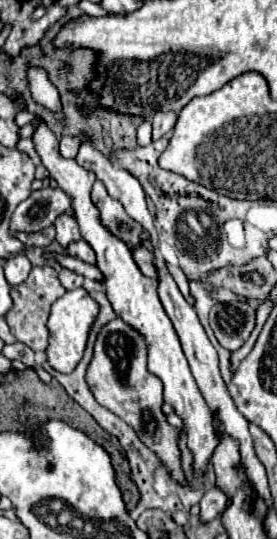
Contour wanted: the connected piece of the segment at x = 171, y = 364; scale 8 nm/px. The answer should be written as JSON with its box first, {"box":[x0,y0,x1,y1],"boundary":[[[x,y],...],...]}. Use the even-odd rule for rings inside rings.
{"box":[32,118,218,476],"boundary":[[[34,118],[32,120],[34,126],[34,148],[38,152],[38,156],[42,158],[42,164],[46,166],[46,170],[50,172],[50,176],[56,180],[56,184],[68,194],[72,196],[72,208],[76,214],[76,220],[80,224],[80,232],[82,238],[92,246],[92,250],[96,252],[96,266],[102,270],[104,274],[104,286],[106,286],[106,296],[116,312],[118,318],[122,318],[126,324],[130,324],[136,332],[142,332],[142,336],[146,336],[146,348],[148,348],[148,372],[158,376],[164,384],[164,402],[168,402],[174,412],[182,418],[184,422],[184,436],[186,436],[186,446],[192,452],[192,470],[194,474],[202,476],[206,472],[206,464],[218,444],[214,426],[212,426],[212,414],[210,408],[206,408],[206,400],[202,400],[202,394],[198,392],[198,384],[194,384],[192,372],[186,364],[186,356],[180,348],[180,340],[176,336],[176,330],[170,322],[170,318],[166,316],[160,300],[158,300],[158,282],[152,278],[142,276],[142,272],[138,272],[138,264],[134,264],[134,258],[130,256],[128,246],[114,238],[98,220],[98,210],[96,206],[90,202],[90,188],[96,180],[94,172],[82,168],[76,160],[66,160],[58,154],[58,140],[52,134],[52,130],[46,126],[46,122],[42,118]]]}

